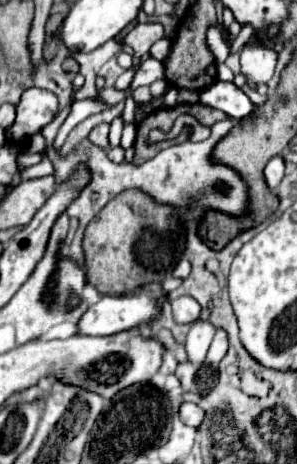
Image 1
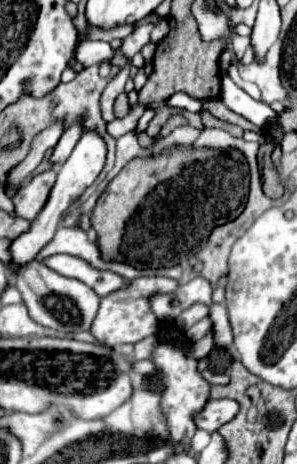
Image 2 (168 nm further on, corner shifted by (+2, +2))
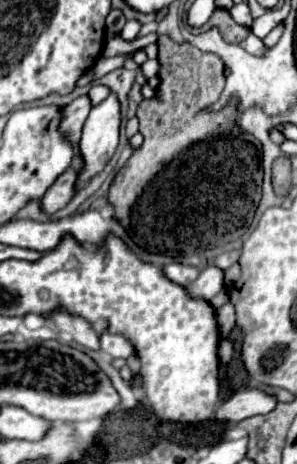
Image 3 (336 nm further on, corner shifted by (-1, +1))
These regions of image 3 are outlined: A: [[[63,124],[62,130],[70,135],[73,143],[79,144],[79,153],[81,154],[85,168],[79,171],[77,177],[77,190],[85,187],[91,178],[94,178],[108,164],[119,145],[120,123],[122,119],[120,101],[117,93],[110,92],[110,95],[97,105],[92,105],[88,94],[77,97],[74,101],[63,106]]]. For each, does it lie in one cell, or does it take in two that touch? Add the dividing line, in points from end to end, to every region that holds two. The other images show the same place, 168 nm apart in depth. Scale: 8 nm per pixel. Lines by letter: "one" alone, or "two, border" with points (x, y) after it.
A: two, border (93, 105), (82, 125), (78, 142)

